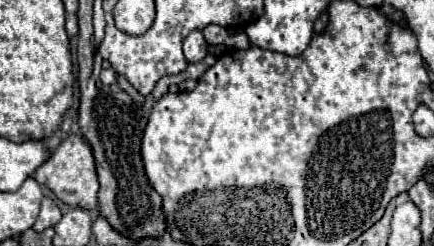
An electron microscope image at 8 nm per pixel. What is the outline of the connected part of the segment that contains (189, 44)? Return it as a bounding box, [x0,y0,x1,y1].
[183,29,209,63]

